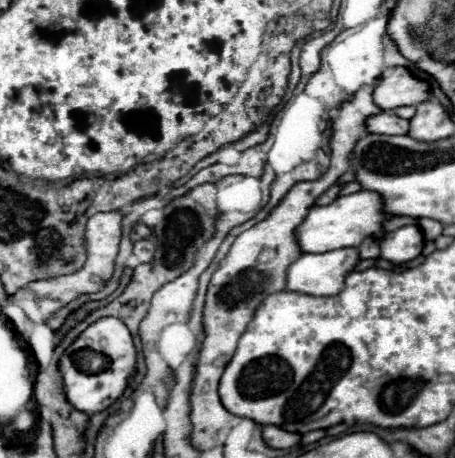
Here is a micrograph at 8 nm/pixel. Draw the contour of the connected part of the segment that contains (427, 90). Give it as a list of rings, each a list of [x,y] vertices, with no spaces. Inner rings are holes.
[[[404,66],[386,68],[374,90],[374,102],[382,110],[398,106],[416,106],[420,102],[426,102],[428,98],[432,98],[430,82],[412,76],[410,70]]]

